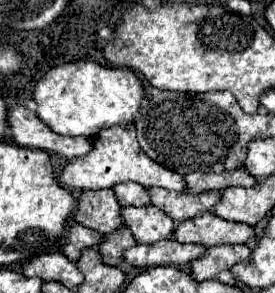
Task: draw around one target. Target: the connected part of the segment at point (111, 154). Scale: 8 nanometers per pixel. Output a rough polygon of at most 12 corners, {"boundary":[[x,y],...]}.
{"boundary":[[110,127],[60,181],[108,189],[134,181],[188,191],[184,177],[152,161],[132,127]]}

